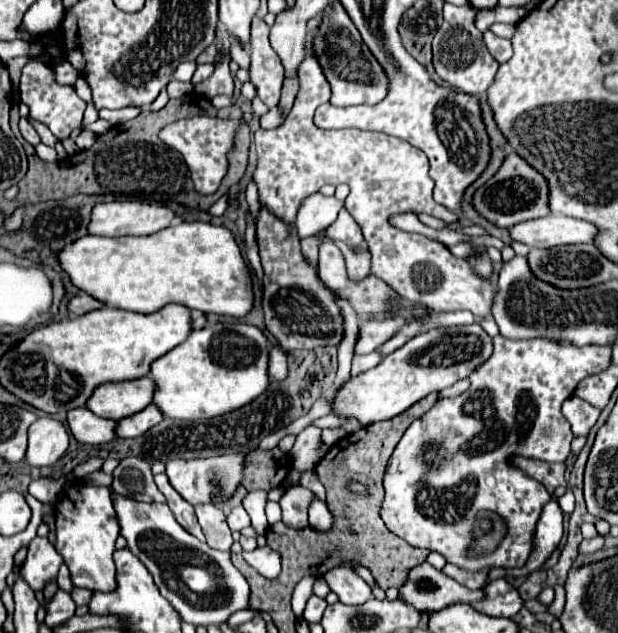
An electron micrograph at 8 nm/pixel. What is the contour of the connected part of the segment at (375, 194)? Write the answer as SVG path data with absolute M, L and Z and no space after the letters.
M307 53L307 59L299 67L299 93L295 97L293 109L289 111L285 123L277 129L271 129L271 131L259 129L253 135L255 147L257 147L257 167L255 167L251 179L257 185L261 207L271 209L271 213L277 215L281 221L285 221L287 225L293 225L297 211L299 211L299 207L301 207L301 203L306 197L313 195L325 183L331 183L331 185L345 183L351 189L349 197L345 199L345 209L353 215L353 219L357 221L357 225L363 231L363 237L365 237L365 241L369 245L369 253L371 253L371 273L375 277L385 281L403 299L407 299L411 303L417 303L417 305L425 305L425 307L429 307L437 313L469 309L479 319L489 317L491 315L493 295L497 291L495 285L491 285L489 281L483 281L477 275L473 275L469 263L467 261L457 261L457 257L453 257L443 243L431 241L431 239L427 239L423 235L417 235L417 233L401 231L401 229L393 227L391 221L389 221L391 215L408 212L416 214L424 212L434 217L441 217L447 222L456 222L458 220L455 213L440 205L437 201L433 201L433 195L431 195L433 193L433 179L427 175L429 161L427 161L425 153L415 149L407 141L401 141L397 137L389 137L385 133L361 131L361 129L325 131L325 129L315 127L313 111L323 103L323 99L329 99L329 95L331 95L331 89L329 89L327 79L323 77L323 71L321 71L317 59L313 57L313 53Z

